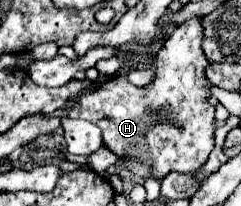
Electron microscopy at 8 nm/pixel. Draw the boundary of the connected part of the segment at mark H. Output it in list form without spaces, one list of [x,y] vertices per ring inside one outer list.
[[[201,17],[179,23],[155,55],[157,77],[149,87],[127,87],[127,77],[117,75],[97,89],[79,95],[69,111],[71,119],[85,119],[101,127],[105,145],[121,159],[129,159],[129,169],[137,183],[143,183],[147,177],[163,179],[169,171],[197,173],[215,145],[215,107],[205,101],[209,97],[207,87],[211,85],[205,79],[209,61],[201,49],[201,41]]]

